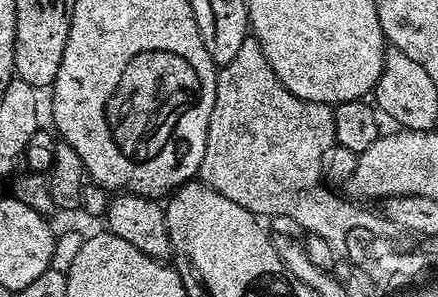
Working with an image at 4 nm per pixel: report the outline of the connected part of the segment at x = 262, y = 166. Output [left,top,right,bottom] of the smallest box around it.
[198,37,346,253]

